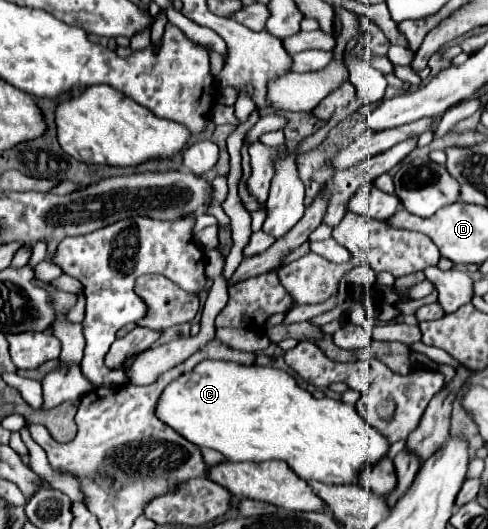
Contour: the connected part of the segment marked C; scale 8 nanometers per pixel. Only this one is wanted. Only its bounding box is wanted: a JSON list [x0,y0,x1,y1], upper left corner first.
[157,360,389,486]

